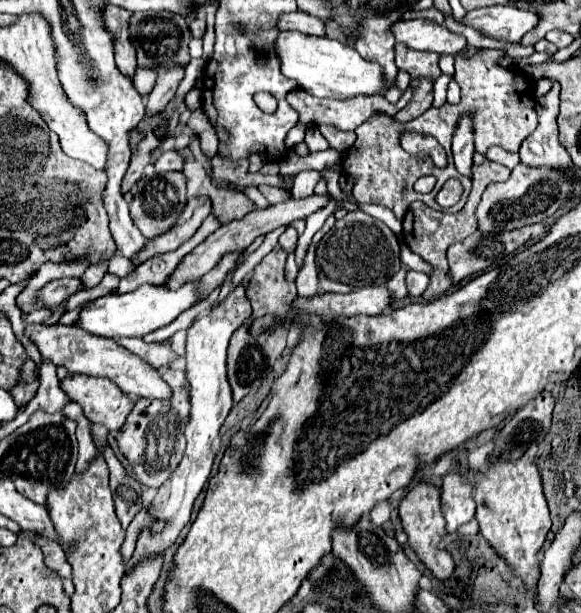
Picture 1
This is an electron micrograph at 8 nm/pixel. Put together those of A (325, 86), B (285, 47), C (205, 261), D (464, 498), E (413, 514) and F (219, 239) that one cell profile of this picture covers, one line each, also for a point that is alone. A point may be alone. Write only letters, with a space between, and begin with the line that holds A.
A B
C F
D
E

